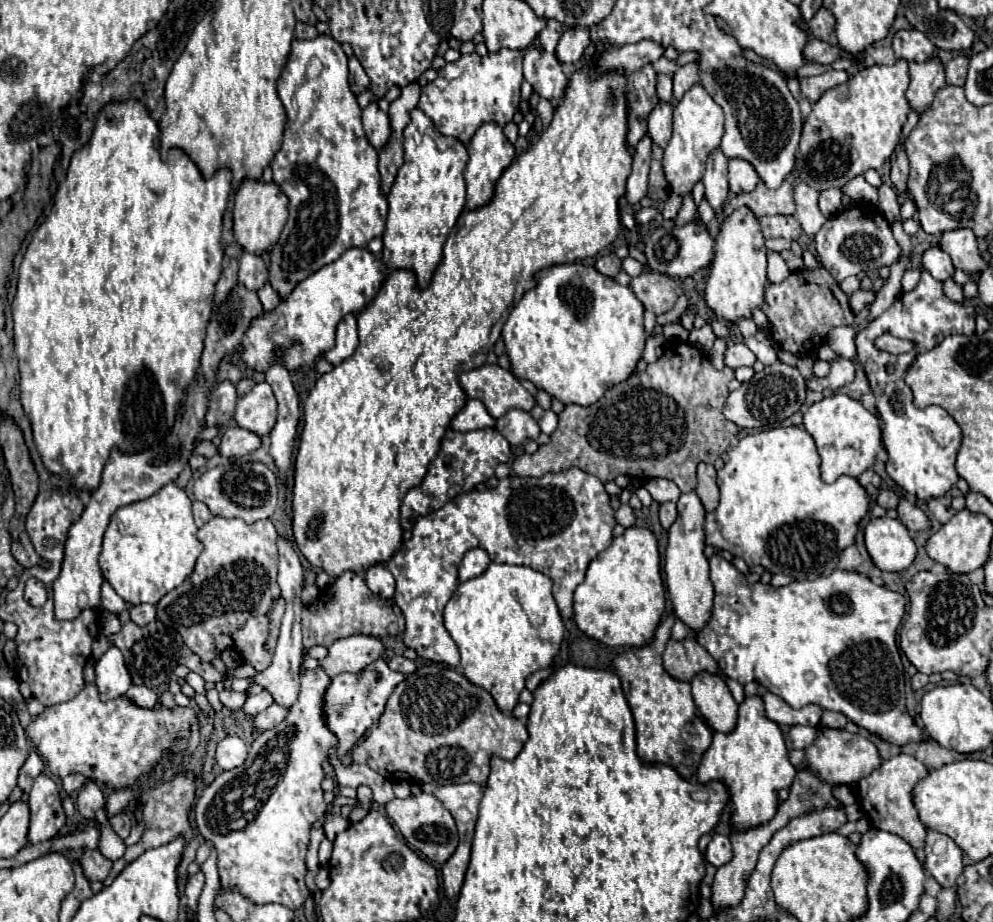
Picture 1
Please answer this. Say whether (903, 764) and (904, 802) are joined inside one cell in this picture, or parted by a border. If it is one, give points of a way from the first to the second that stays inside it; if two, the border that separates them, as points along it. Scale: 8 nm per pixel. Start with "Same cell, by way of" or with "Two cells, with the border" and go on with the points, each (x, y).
Same cell, by way of (899, 783)

